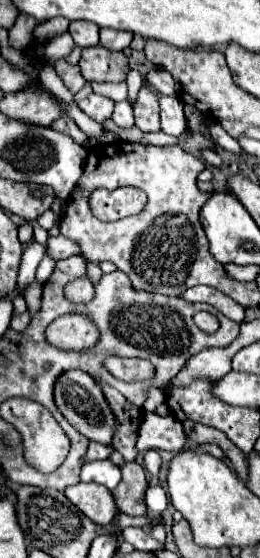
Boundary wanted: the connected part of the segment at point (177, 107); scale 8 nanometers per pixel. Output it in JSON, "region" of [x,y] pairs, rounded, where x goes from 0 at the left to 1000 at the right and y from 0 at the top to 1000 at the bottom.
{"region":[[[565,140],[550,143],[550,154],[565,161],[581,161],[604,179],[612,179],[612,194],[619,194],[619,237],[650,240],[650,244],[696,244],[712,237],[712,204],[704,204],[704,183],[681,172],[635,172],[619,168],[604,158],[588,158]]]}

